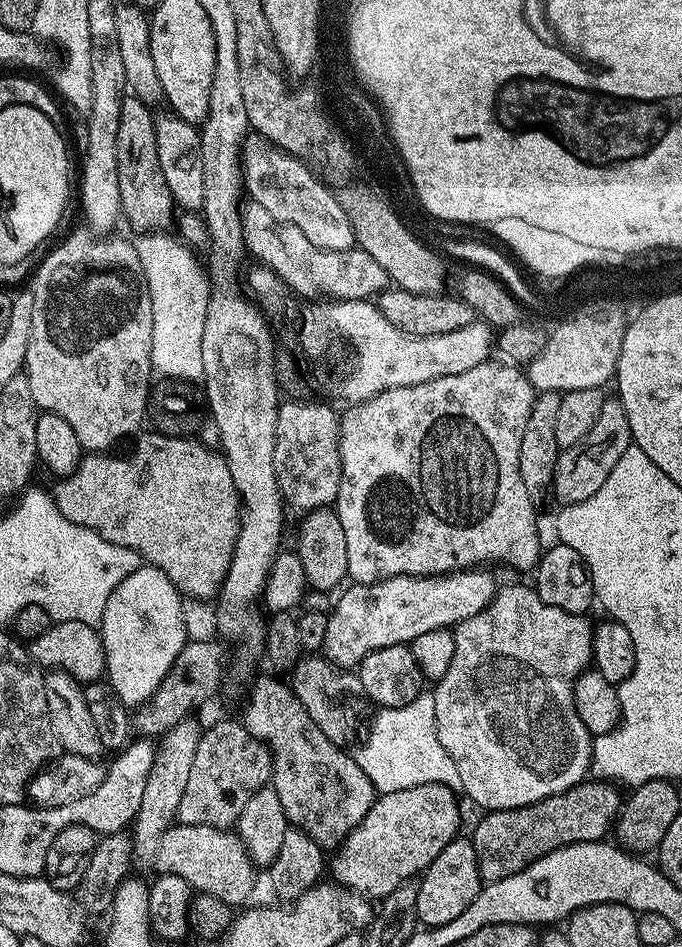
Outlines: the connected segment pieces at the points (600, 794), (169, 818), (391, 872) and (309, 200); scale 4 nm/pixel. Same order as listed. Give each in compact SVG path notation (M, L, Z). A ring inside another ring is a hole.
M588 778L574 785L573 788L568 788L556 796L547 796L545 800L539 800L536 804L527 804L521 808L498 810L497 812L485 811L481 815L484 817L477 822L476 829L470 833L474 854L478 858L481 881L510 878L510 874L518 874L518 870L530 866L538 858L542 858L562 846L570 846L574 842L604 840L607 832L609 835L614 821L620 815L622 807L620 792L621 789L617 785L607 780Z
M186 718L178 722L178 726L171 728L159 741L150 778L146 780L146 791L142 794L142 806L130 828L132 859L137 869L151 869L155 865L162 834L166 834L166 830L177 823L176 811L182 802L182 790L186 790L190 766L194 766L194 754L198 754L198 742L202 735L201 725L196 725L194 721L195 719Z
M441 784L412 786L410 790L385 792L366 810L366 818L330 856L330 876L339 887L379 902L394 886L419 877L442 854L460 828L457 793Z
M252 134L244 141L242 167L244 186L250 200L272 214L278 222L298 227L310 242L322 250L350 250L356 244L355 232L341 197L336 197L303 159L270 146L263 136Z

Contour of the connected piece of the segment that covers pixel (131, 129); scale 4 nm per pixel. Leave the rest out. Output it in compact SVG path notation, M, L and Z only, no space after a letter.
M128 94L118 114L118 190L120 211L125 221L136 227L137 233L163 232L174 224L174 203L166 178L162 178L162 166L158 166L158 142L154 136L154 112L139 97Z

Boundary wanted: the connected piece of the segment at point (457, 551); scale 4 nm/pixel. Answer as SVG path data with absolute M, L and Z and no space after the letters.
M485 362L485 363L483 363L483 364L479 364L479 365L478 365L478 366L474 366L474 370L466 370L466 374L450 374L450 375L449 375L449 376L447 376L447 377L446 377L446 378L434 378L434 382L422 382L422 386L400 386L400 387L399 387L399 388L398 388L398 390L386 390L386 391L385 391L385 392L383 392L383 393L382 393L382 394L380 394L380 395L378 395L378 396L375 396L375 397L374 397L374 398L372 398L372 399L370 399L370 400L364 400L364 401L363 401L363 402L361 402L361 403L360 403L360 404L353 404L353 405L351 405L351 407L349 407L349 408L348 408L348 409L347 409L347 410L348 410L348 411L349 411L349 412L348 412L348 413L346 413L346 414L345 414L345 413L343 413L343 415L341 415L341 416L340 416L340 465L341 465L341 466L342 466L342 478L341 478L341 479L340 479L340 489L339 489L339 490L338 490L338 494L337 494L337 495L336 495L336 502L335 502L335 505L334 505L334 511L335 511L335 512L336 512L336 513L337 513L337 514L338 514L338 522L342 522L342 531L344 531L344 532L345 532L345 533L346 533L346 562L347 562L347 563L348 563L348 580L349 580L349 581L352 581L352 582L355 582L355 583L357 583L357 584L373 584L373 583L374 583L374 582L378 582L378 581L379 581L379 580L389 580L389 579L390 579L390 578L394 578L394 577L395 577L395 576L442 576L442 575L445 575L445 574L447 574L447 573L450 573L450 572L463 572L463 571L465 571L465 570L467 570L467 569L470 569L470 568L479 568L479 567L481 567L481 566L492 566L492 565L488 565L488 564L509 564L509 566L510 566L510 567L512 567L512 568L517 568L517 570L518 570L518 571L520 571L520 572L528 572L528 573L531 573L531 572L532 572L532 571L533 571L533 569L535 569L535 566L536 566L536 563L538 563L538 561L539 561L539 560L540 560L540 557L541 557L541 555L542 555L542 547L541 547L541 548L540 548L540 532L539 532L539 530L538 530L538 529L536 529L536 508L537 508L537 505L536 505L536 504L535 504L535 503L534 503L534 502L533 502L533 500L532 500L532 499L531 499L531 498L530 498L530 494L526 494L526 486L525 486L525 485L524 485L524 483L523 483L523 482L522 482L522 474L521 474L521 473L520 473L520 467L519 467L519 466L518 466L518 450L522 450L522 434L523 434L523 432L524 432L524 431L525 431L525 430L526 430L526 421L527 421L527 420L529 420L529 419L530 419L530 410L531 410L531 409L532 409L532 407L533 407L533 406L534 406L534 402L535 402L535 401L536 401L536 397L537 397L537 395L538 395L538 393L537 393L537 391L536 391L536 389L535 389L535 388L533 388L533 386L532 386L532 384L531 384L531 382L530 382L530 381L528 381L528 377L527 377L527 375L525 375L525 373L524 373L524 372L523 372L523 371L521 371L521 369L520 369L520 368L519 368L519 367L517 367L517 365L514 365L514 364L509 364L509 363L507 363L507 362L499 362L499 363L500 363L500 364L492 364L492 363L493 363L493 362Z

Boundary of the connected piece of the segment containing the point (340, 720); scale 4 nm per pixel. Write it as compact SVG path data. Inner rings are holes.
M316 654L305 655L293 666L290 687L298 702L306 706L306 714L314 718L314 726L318 726L318 730L322 730L326 738L338 745L345 743L344 739L347 738L352 723L359 718L360 712L370 708L370 701L364 695L359 675L355 671L338 668L327 658L321 658Z

